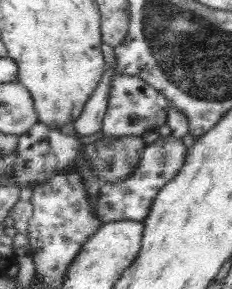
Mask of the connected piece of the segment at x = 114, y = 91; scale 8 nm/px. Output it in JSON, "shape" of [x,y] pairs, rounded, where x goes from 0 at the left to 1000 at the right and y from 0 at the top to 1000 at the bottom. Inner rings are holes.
{"shape":[[[504,249],[474,287],[474,329],[466,329],[461,374],[427,471],[453,481],[608,474],[629,453],[677,446],[681,433],[703,426],[728,370],[728,343],[677,304],[655,301],[608,270],[522,260]]]}

